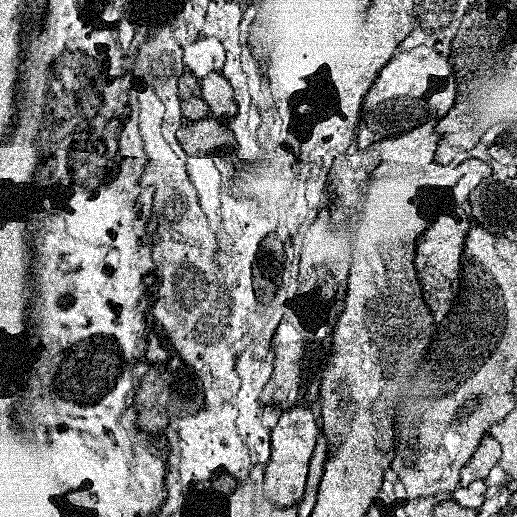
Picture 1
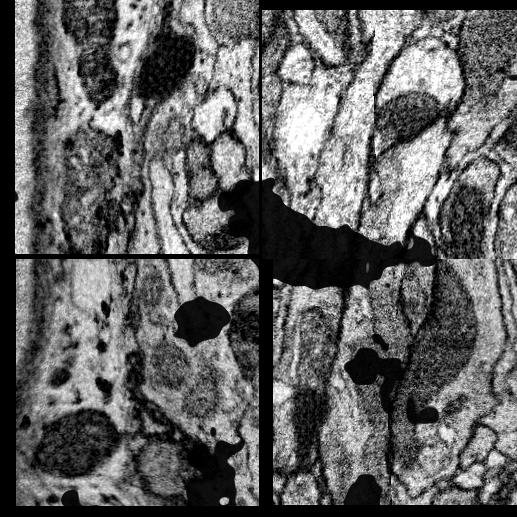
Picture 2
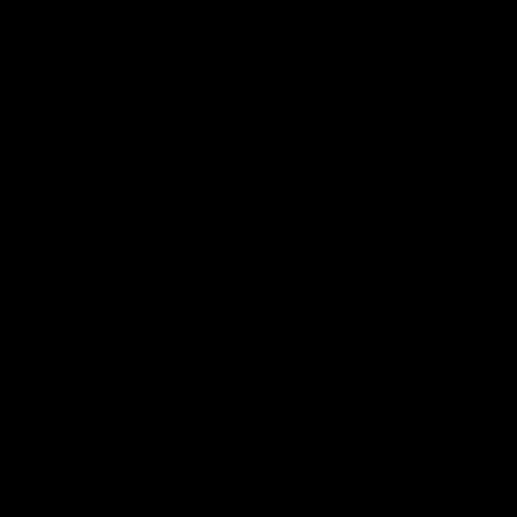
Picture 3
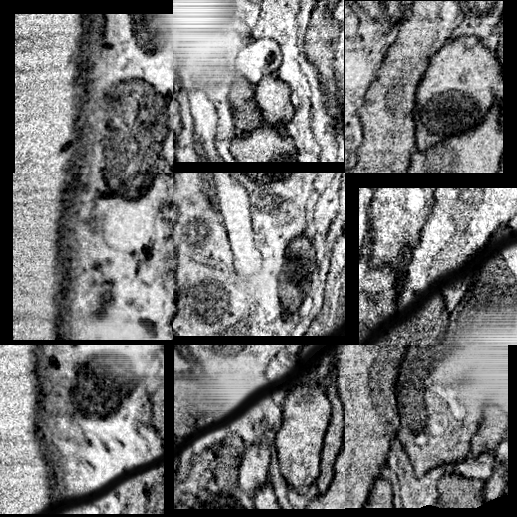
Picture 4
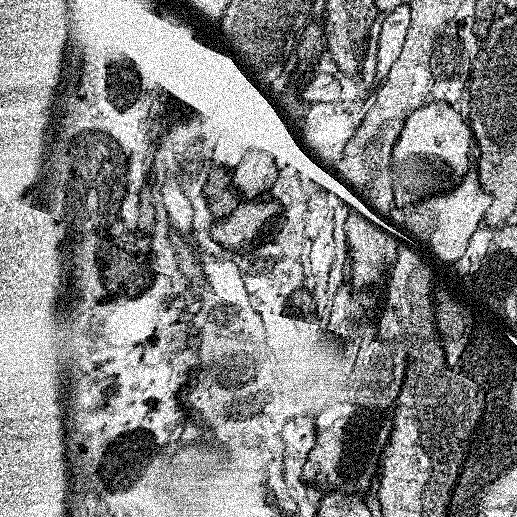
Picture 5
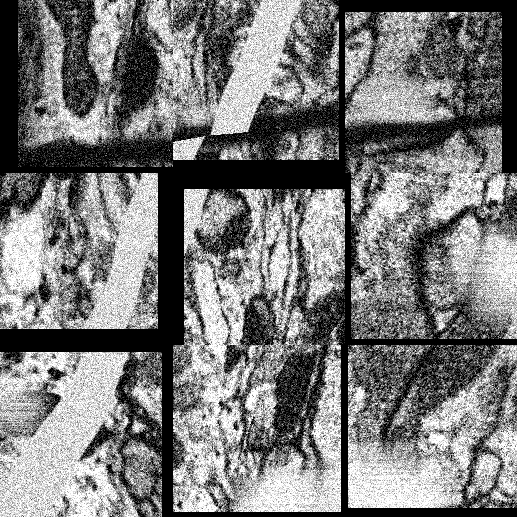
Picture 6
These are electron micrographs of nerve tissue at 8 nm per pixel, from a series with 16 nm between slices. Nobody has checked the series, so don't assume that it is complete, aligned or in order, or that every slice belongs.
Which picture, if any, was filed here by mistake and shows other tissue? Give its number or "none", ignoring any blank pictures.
none

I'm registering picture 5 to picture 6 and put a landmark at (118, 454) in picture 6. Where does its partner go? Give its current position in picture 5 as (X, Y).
(166, 468)

